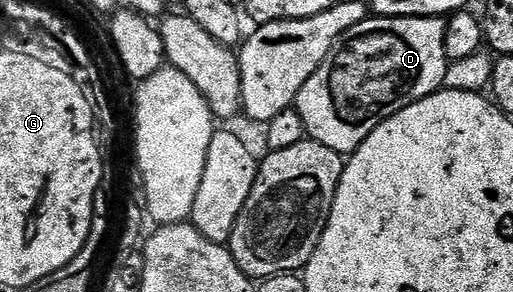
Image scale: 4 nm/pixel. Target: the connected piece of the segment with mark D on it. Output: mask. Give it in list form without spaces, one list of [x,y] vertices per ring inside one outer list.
[[[369,17],[351,27],[298,93],[294,109],[302,117],[305,132],[347,157],[382,121],[441,90],[450,62],[445,26],[440,17]]]

